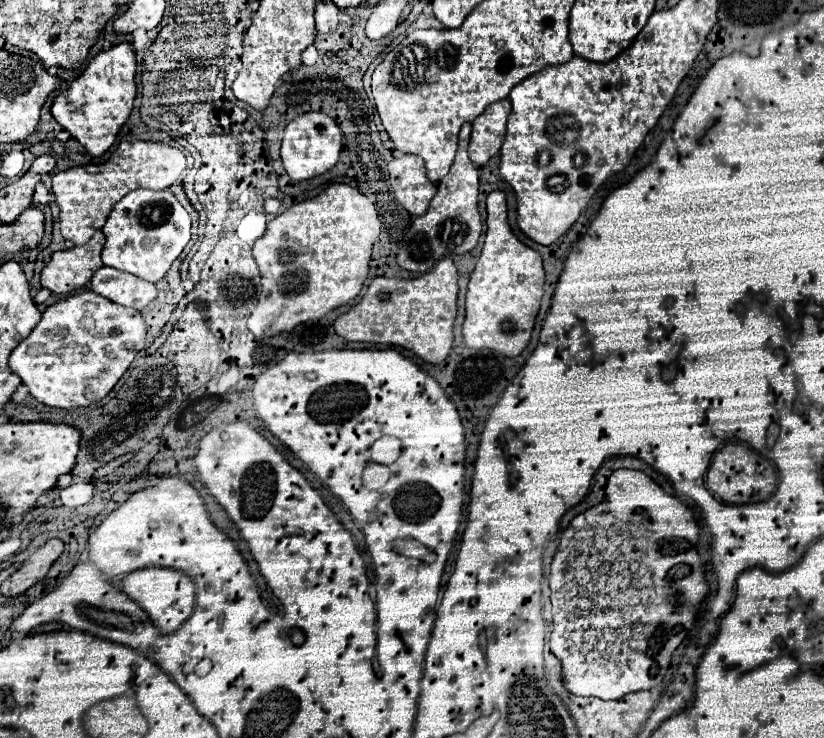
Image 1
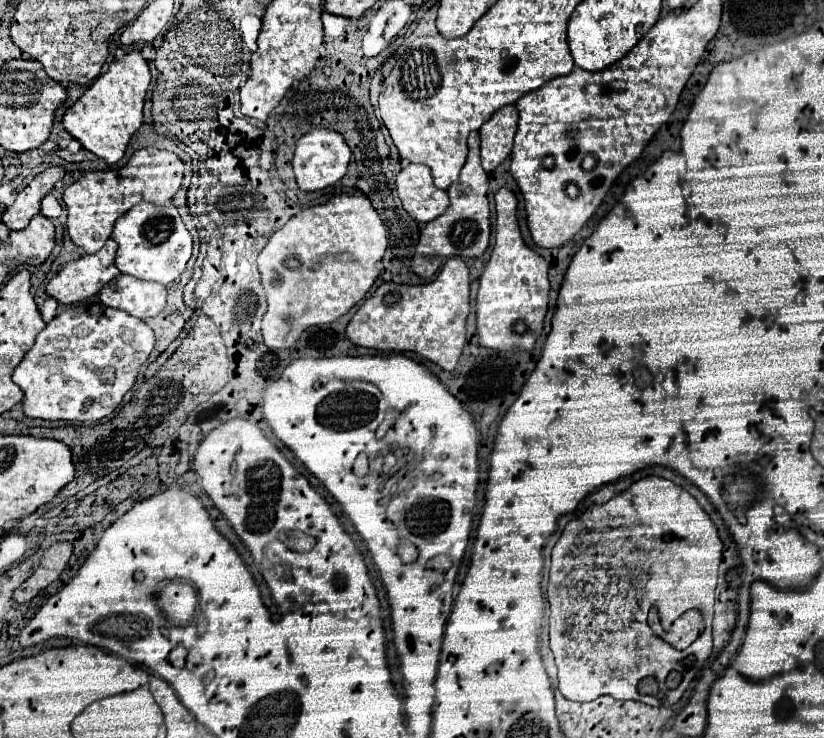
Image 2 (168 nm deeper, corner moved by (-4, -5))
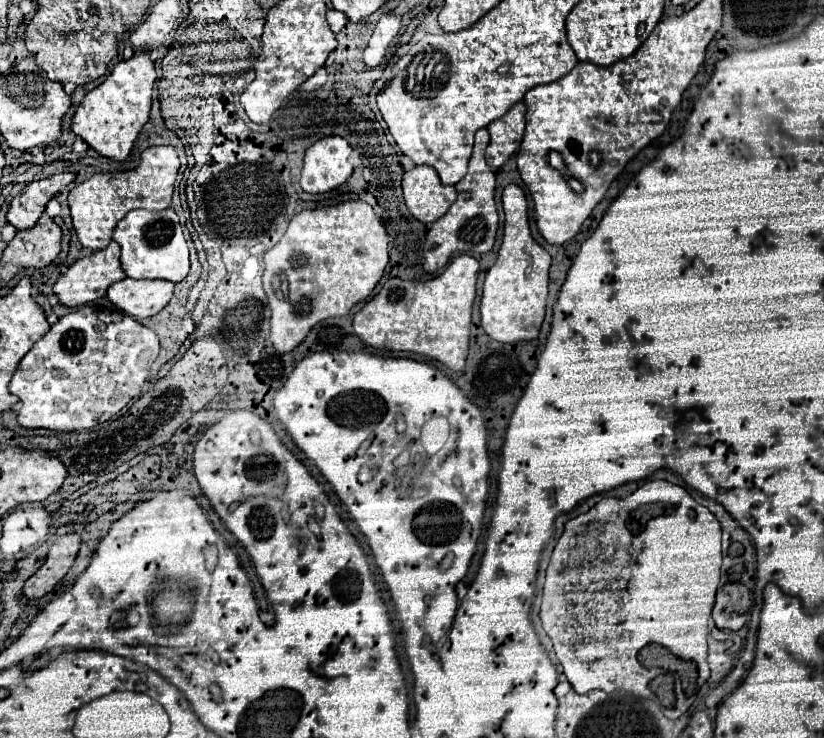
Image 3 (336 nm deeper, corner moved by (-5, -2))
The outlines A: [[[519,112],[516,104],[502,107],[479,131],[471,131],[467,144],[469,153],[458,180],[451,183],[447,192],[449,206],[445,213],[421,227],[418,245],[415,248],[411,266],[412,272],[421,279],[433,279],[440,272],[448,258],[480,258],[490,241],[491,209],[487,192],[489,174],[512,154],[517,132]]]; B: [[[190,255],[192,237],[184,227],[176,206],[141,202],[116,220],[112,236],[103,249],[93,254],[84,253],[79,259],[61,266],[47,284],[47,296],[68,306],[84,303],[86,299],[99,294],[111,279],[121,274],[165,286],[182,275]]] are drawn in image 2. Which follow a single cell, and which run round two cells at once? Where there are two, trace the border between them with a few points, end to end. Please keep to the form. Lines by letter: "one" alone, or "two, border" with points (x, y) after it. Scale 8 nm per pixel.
A: two, border (479, 131), (481, 166), (488, 174)
B: two, border (111, 237), (117, 246), (113, 263), (120, 274)

